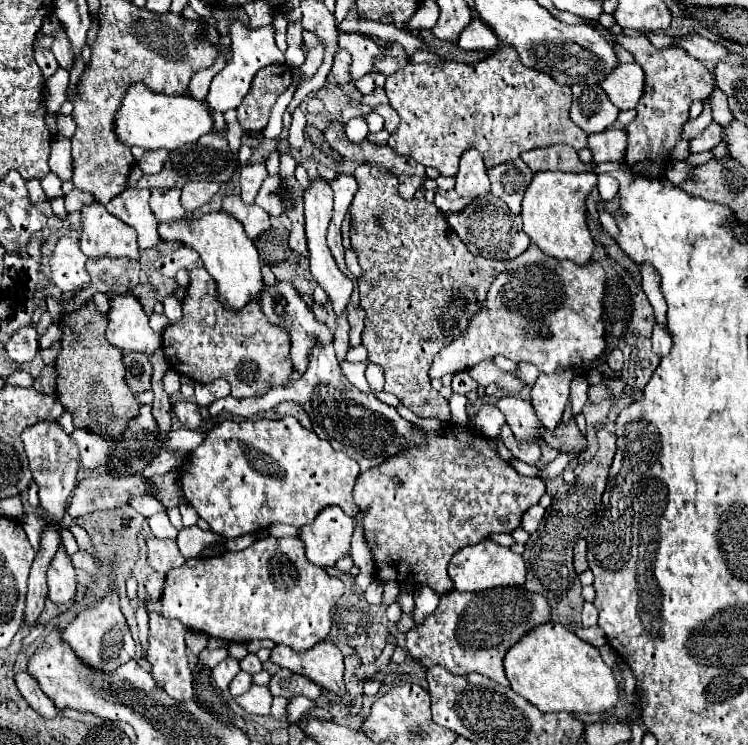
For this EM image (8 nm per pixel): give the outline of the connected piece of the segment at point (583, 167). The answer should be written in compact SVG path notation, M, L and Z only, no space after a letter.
M551 145L541 149L531 149L521 155L521 159L533 169L533 171L545 171L545 169L559 169L559 171L591 171L595 163L581 163L577 157L577 151L573 147L563 145Z

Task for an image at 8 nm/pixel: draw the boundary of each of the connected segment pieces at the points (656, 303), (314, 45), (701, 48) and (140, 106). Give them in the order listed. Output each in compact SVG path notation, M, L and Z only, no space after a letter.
M641 265L641 275L643 275L643 291L647 293L649 297L649 303L653 305L655 309L655 323L657 325L663 325L667 327L667 303L661 295L661 289L659 289L659 275L655 273L655 269L651 265Z
M305 30L302 37L303 42L308 48L308 52L303 65L300 66L302 72L301 83L314 76L318 68L322 65L324 58L324 44L315 34Z
M689 35L689 37L675 37L671 47L679 47L683 51L687 51L687 55L695 57L701 63L717 63L719 59L731 55L731 51L727 51L725 47L721 47L719 43L713 43L701 35Z
M135 83L123 95L123 103L115 115L115 137L123 145L139 145L143 149L179 149L185 143L195 143L201 135L213 131L213 117L203 101L183 95L163 95L147 89L145 83Z

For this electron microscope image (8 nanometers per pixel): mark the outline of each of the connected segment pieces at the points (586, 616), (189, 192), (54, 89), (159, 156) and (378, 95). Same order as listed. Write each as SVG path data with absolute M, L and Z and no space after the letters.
M585 603L583 607L583 627L597 625L597 609L593 603Z
M193 181L183 187L181 205L187 213L193 213L195 209L203 207L215 193L219 191L219 183L207 183L207 181Z
M57 69L57 73L51 79L47 79L47 83L45 83L47 115L55 115L55 119L47 119L47 125L51 125L51 131L57 131L57 117L59 117L59 109L65 101L67 85L69 85L69 73L65 69Z
M147 151L137 165L145 171L145 173L157 173L163 169L163 163L167 159L167 151Z
M375 87L375 91L373 91L371 95L365 95L365 97L363 97L363 103L371 105L371 107L375 109L377 105L387 105L387 103L389 103L389 99L387 99L387 95L385 95L385 91L383 91L383 89Z

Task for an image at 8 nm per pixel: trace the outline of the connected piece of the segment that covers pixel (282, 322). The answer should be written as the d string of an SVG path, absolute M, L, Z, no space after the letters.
M277 283L275 287L265 287L263 293L261 293L261 311L265 313L269 323L279 325L279 327L289 331L289 337L291 337L291 363L293 363L293 371L299 373L299 375L303 375L307 371L307 367L309 367L307 357L309 357L309 351L315 345L333 343L333 333L329 331L329 327L315 319L315 313L305 305L305 301L299 297L295 287L289 285L289 283Z

